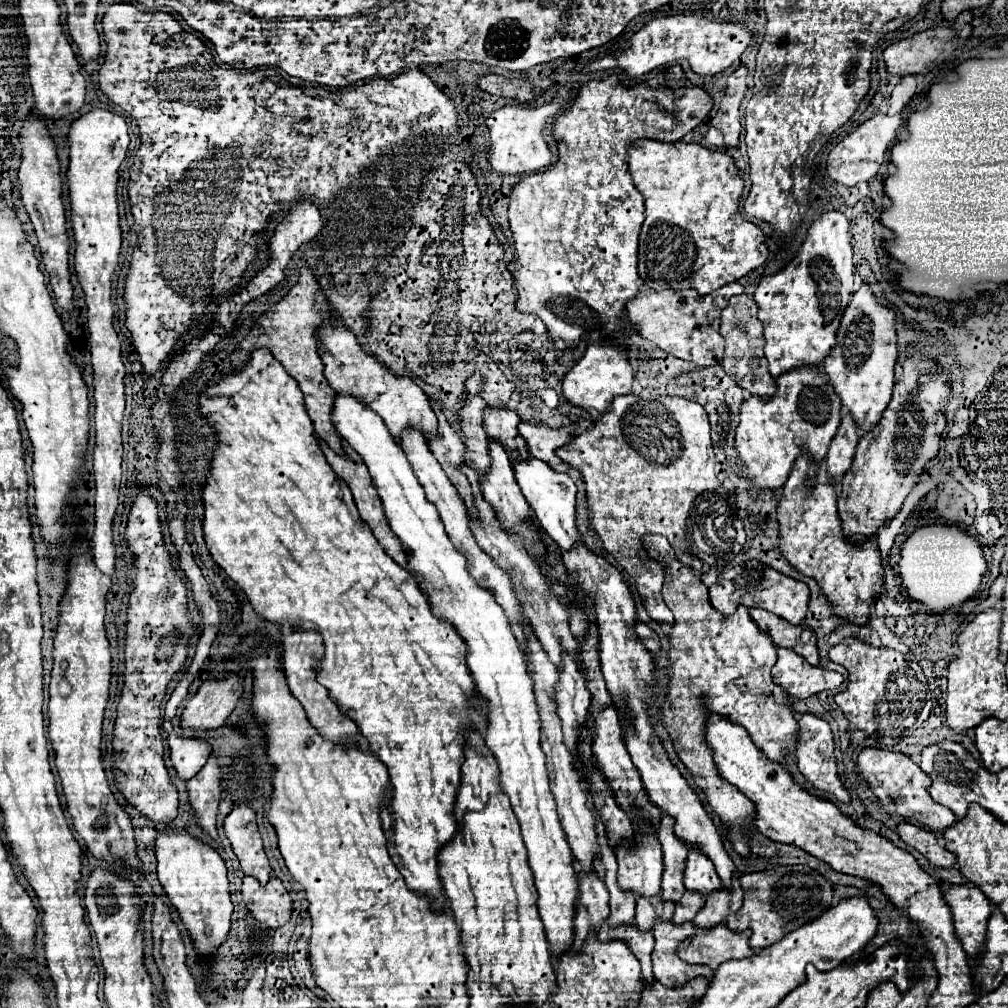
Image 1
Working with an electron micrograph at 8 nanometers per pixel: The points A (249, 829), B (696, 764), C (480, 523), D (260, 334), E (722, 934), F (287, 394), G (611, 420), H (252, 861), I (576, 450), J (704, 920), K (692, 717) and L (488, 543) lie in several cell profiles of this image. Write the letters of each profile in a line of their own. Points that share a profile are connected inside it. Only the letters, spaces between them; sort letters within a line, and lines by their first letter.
A H
B K
C L
D
E
F
G I
J

